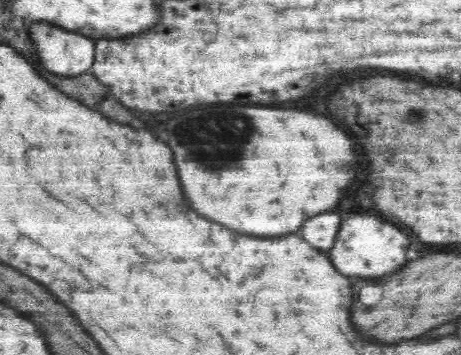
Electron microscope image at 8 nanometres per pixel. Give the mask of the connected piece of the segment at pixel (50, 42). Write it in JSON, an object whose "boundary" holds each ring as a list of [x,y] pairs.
{"boundary":[[[33,22],[30,32],[47,72],[69,76],[89,72],[94,61],[94,39],[51,22]]]}

